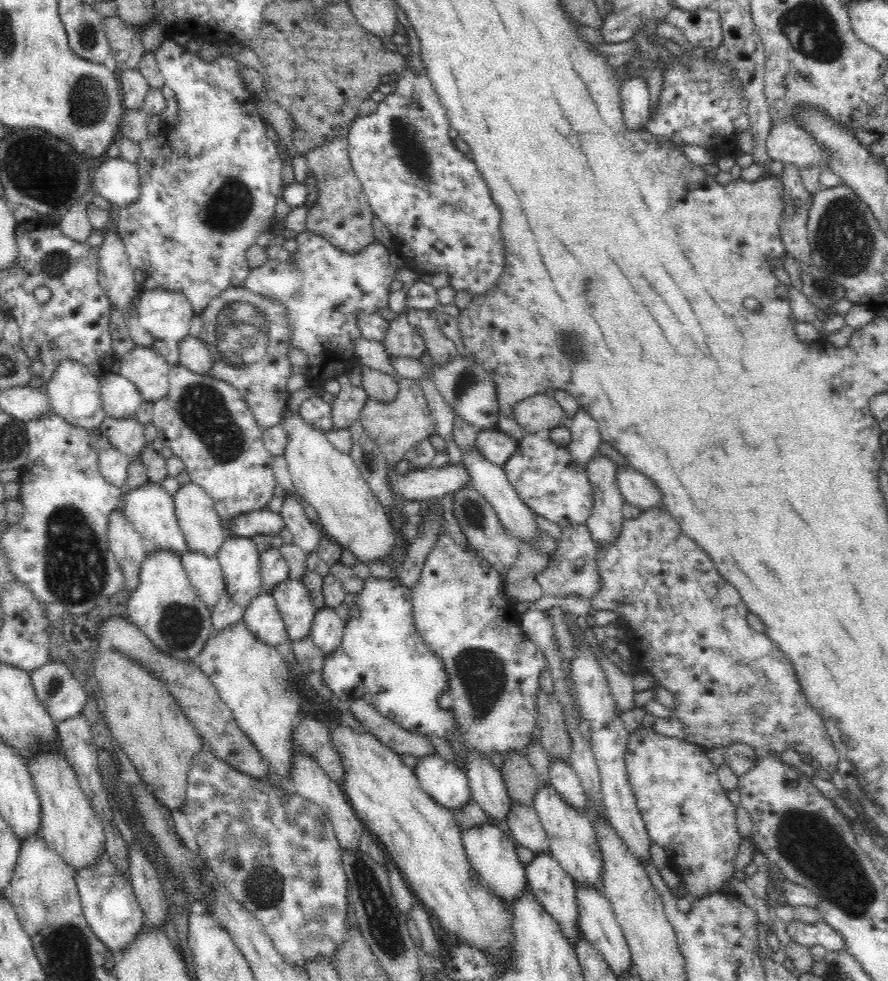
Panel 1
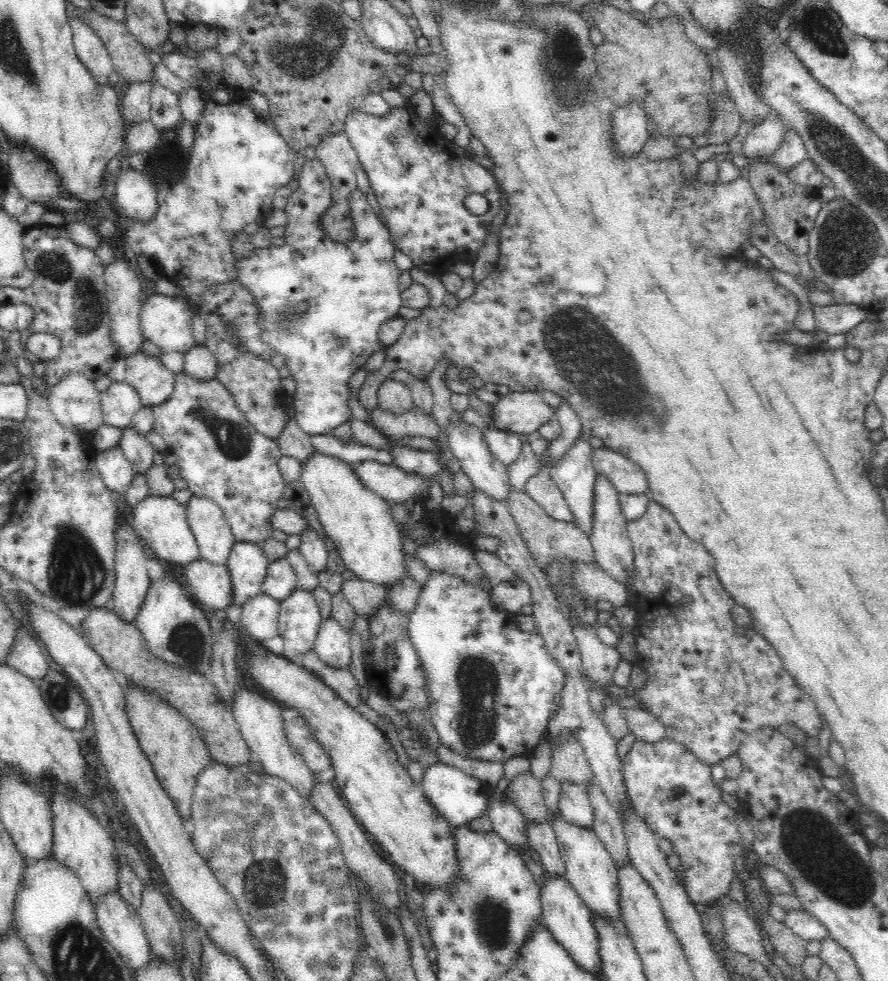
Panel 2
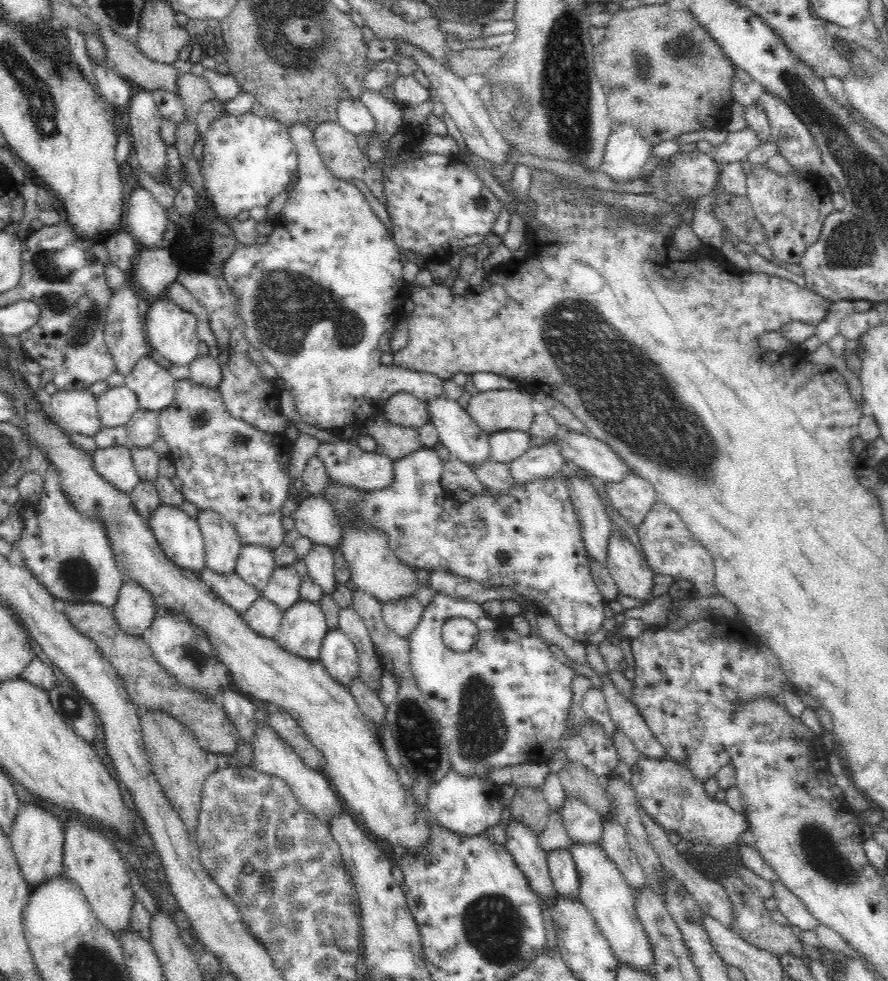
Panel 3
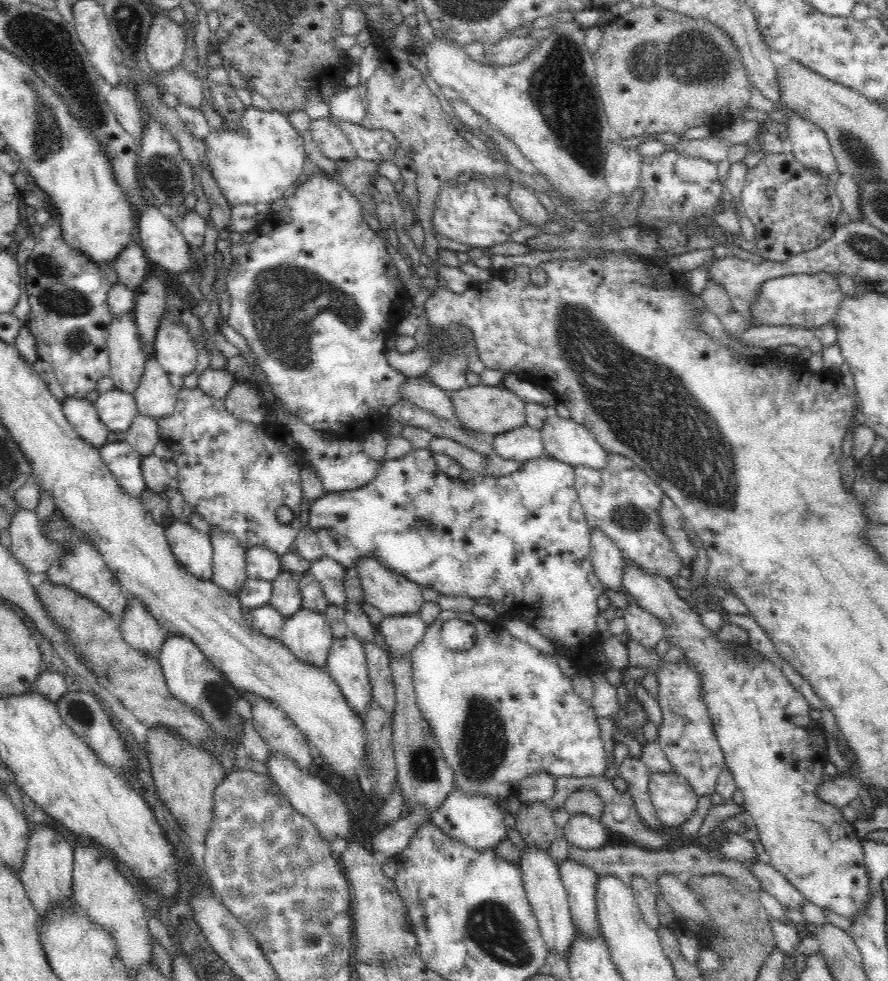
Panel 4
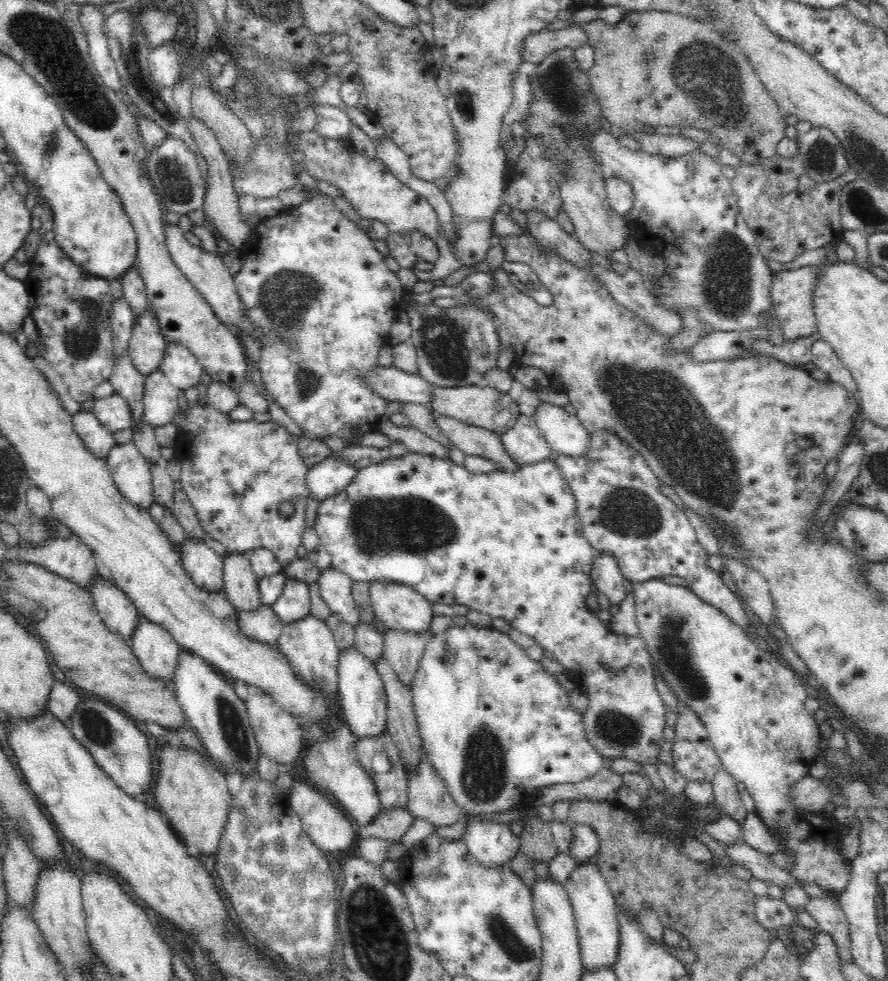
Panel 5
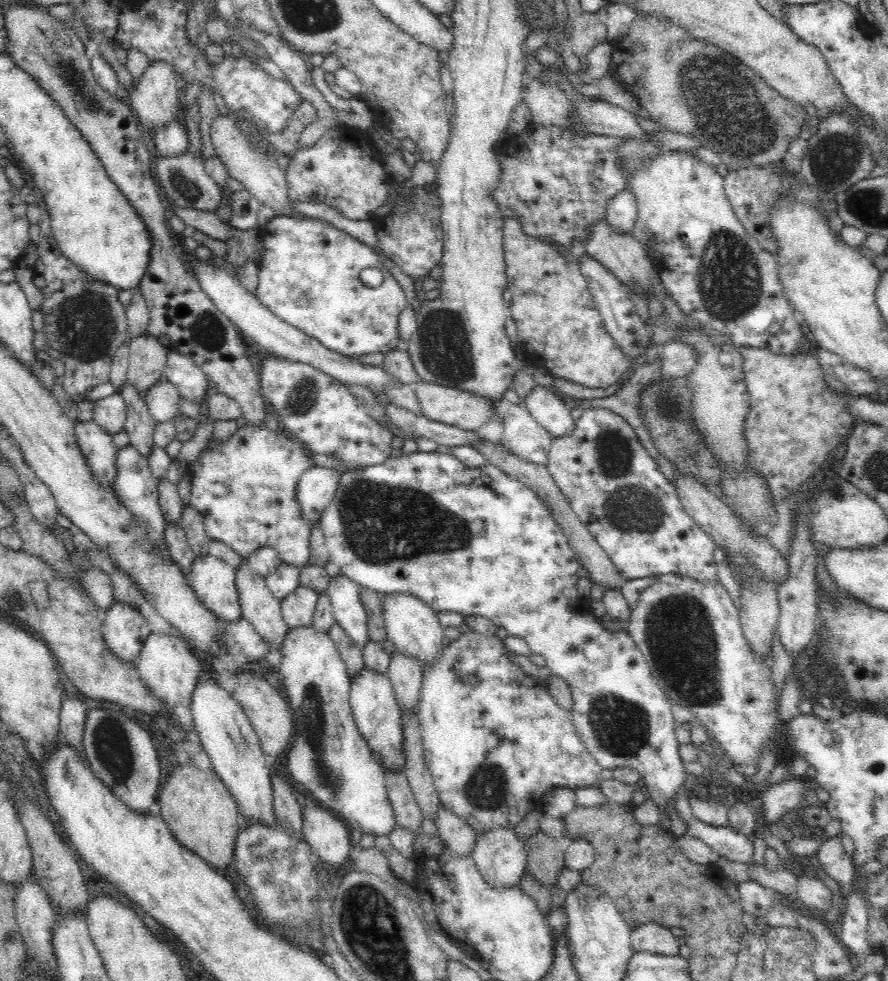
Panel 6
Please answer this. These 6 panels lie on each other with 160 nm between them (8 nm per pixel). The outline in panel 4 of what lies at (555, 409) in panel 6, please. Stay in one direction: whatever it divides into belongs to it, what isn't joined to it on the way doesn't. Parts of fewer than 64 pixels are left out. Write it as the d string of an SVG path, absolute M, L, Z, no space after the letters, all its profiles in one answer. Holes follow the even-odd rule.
M551 412L541 436L545 452L559 462L592 470L608 468L608 452L584 426L571 419L563 420Z

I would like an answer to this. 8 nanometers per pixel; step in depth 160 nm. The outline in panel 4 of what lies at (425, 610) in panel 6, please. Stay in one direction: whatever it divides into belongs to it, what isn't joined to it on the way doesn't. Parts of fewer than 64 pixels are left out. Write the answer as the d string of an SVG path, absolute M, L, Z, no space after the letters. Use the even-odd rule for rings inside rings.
M375 554L372 556L358 556L358 564L355 566L356 574L362 585L364 599L372 606L376 606L382 614L414 614L420 611L420 606L425 601L422 597L422 587L403 574L390 570Z

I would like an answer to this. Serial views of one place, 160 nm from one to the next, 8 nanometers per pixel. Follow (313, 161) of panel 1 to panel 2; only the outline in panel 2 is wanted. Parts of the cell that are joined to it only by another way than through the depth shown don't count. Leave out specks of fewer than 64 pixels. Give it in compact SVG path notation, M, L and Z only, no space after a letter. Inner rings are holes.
M345 131L325 136L318 143L318 146L315 146L314 151L315 158L324 165L331 184L331 206L318 218L320 229L322 229L332 241L342 241L342 243L345 243L353 237L353 232L355 231L350 211L350 204L352 204L350 203L350 195L353 190L357 189L356 169L358 168L359 162L356 151L354 151L354 147L350 144Z

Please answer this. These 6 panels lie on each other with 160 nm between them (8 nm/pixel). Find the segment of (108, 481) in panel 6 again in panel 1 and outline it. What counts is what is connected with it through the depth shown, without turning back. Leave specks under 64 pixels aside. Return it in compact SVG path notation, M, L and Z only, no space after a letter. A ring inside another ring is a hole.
M64 359L52 374L52 378L46 381L52 413L64 418L64 421L70 422L70 425L99 431L101 422L106 416L100 399L100 379L99 375L90 372L80 362Z

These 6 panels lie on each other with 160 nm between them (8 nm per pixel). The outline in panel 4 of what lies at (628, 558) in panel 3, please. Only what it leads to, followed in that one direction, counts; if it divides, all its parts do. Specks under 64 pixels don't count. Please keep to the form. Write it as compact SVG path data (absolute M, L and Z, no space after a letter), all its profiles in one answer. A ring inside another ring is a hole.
M624 560L622 564L622 591L630 594L634 600L636 600L636 605L640 608L647 610L650 614L660 617L667 626L665 630L665 636L668 640L672 640L674 646L680 646L686 650L685 658L691 661L691 665L698 670L700 673L700 678L702 678L703 686L703 701L708 707L709 717L712 719L712 724L714 725L714 732L717 736L719 745L723 750L726 762L728 762L728 769L733 774L737 788L742 790L743 794L743 807L744 810L754 819L754 825L756 825L756 831L758 831L757 838L763 845L764 852L769 856L769 863L776 869L776 871L782 873L790 882L794 888L796 888L806 901L812 902L815 906L818 906L822 911L827 909L836 915L841 915L848 921L856 922L858 916L862 916L866 910L868 910L868 904L870 904L870 898L872 898L872 889L870 889L870 877L868 877L868 871L865 865L865 858L863 855L862 839L858 834L858 830L855 828L853 823L850 823L841 813L840 808L832 806L823 800L818 798L816 794L816 789L820 784L823 783L822 776L824 775L824 767L829 762L826 747L826 738L823 727L819 721L813 721L808 715L809 706L804 699L804 695L798 693L796 689L793 688L792 684L786 679L786 676L782 673L782 669L774 666L770 660L766 657L762 657L761 661L758 661L758 656L760 655L758 651L752 649L749 644L746 643L732 643L726 645L726 643L719 642L714 638L716 633L706 630L702 627L700 623L700 613L692 611L688 607L688 603L684 599L680 598L676 593L676 589L670 585L667 578L658 576L656 574L648 574L644 572L637 564L634 564L631 560ZM728 648L733 648L737 654L745 654L747 656L747 663L736 659L730 655Z

